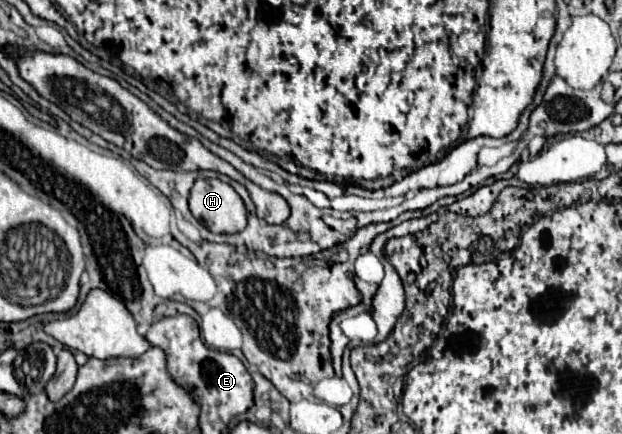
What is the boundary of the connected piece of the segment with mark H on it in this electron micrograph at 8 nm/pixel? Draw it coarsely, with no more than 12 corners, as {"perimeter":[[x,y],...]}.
{"perimeter":[[220,179],[194,183],[190,211],[212,233],[248,223],[244,201]]}

